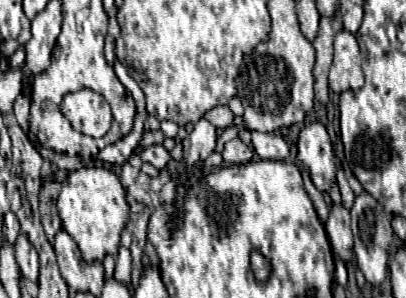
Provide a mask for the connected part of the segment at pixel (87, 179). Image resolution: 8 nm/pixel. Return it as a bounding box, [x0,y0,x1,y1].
[57,166,129,262]

